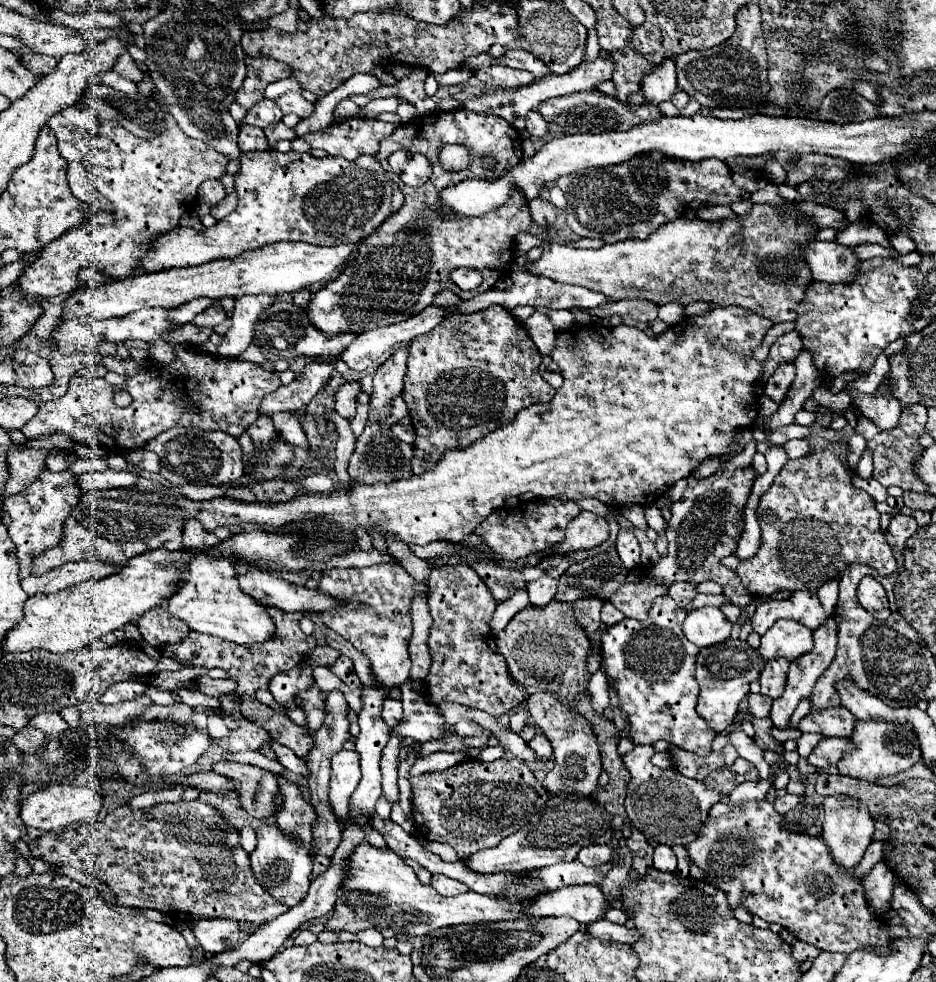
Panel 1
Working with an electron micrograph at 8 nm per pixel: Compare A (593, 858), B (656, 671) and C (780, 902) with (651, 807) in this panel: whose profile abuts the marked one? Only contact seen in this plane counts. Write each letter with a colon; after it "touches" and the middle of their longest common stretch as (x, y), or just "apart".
A: apart
B: touches (644, 743)
C: touches (704, 821)

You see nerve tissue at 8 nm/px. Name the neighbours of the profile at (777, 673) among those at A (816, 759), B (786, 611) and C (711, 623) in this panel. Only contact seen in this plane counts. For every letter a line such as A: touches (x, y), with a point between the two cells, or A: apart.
A: apart
B: apart
C: apart

